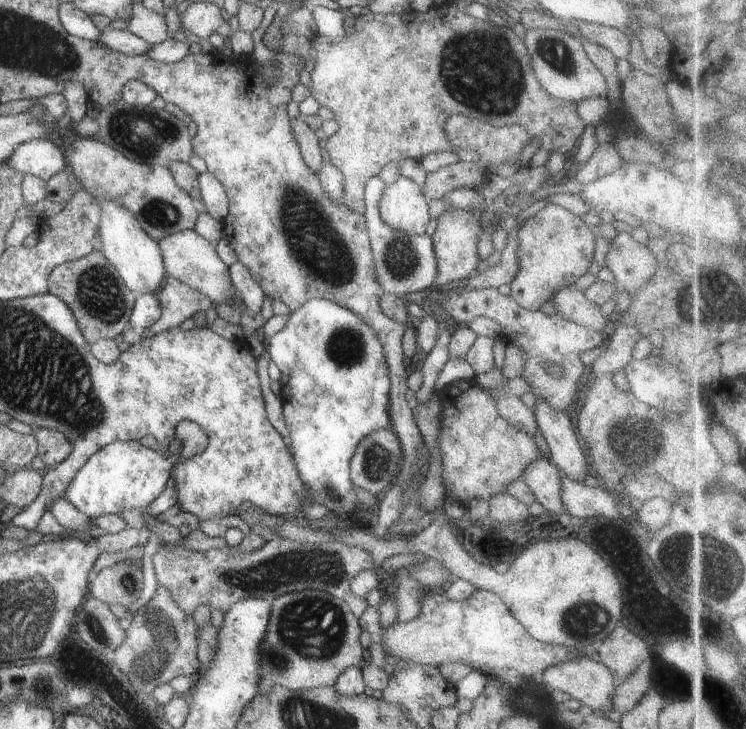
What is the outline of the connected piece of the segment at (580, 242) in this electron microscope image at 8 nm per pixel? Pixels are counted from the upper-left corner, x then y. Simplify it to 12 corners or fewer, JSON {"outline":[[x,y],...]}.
{"outline":[[547,202],[516,233],[509,284],[538,311],[589,272],[594,229]]}

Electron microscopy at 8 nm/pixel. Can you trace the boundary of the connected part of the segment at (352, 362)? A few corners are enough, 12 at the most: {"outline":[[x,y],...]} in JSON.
{"outline":[[312,299],[266,339],[314,504],[362,510],[350,461],[392,431],[378,334]]}

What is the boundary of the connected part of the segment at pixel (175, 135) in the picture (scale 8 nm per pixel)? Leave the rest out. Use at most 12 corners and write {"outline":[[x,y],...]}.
{"outline":[[152,105],[101,108],[104,143],[139,163],[189,163],[188,123]]}

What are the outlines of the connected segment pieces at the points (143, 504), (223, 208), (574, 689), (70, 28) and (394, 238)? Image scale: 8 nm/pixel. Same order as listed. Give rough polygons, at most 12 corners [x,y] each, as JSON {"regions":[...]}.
{"regions":[[[114,441],[64,498],[92,518],[145,512],[175,457]],[[208,171],[198,175],[201,207],[214,220],[228,216],[224,186]],[[585,655],[543,671],[542,683],[594,712],[611,710],[616,677]],[[61,2],[60,22],[68,34],[89,41],[101,30],[89,14]],[[387,184],[365,186],[363,215],[376,280],[397,297],[433,292],[432,238],[394,230],[379,202]]]}

